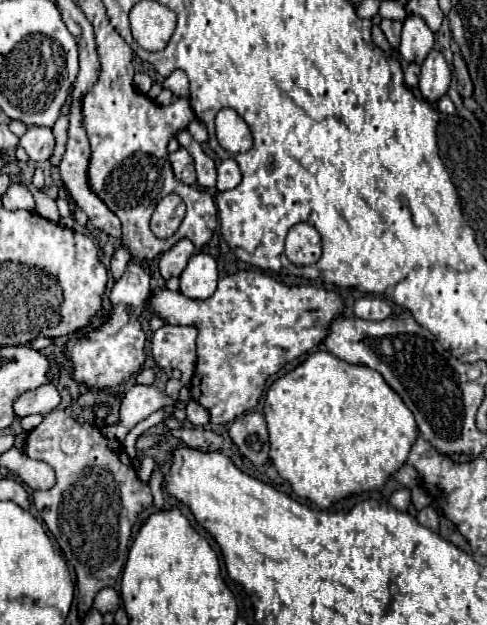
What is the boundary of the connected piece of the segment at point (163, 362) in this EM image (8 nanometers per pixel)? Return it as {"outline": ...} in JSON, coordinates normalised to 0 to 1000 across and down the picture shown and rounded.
{"outline":[[[337,520],[308,542],[316,584],[329,590],[370,590],[386,619],[402,581],[402,523]]]}

